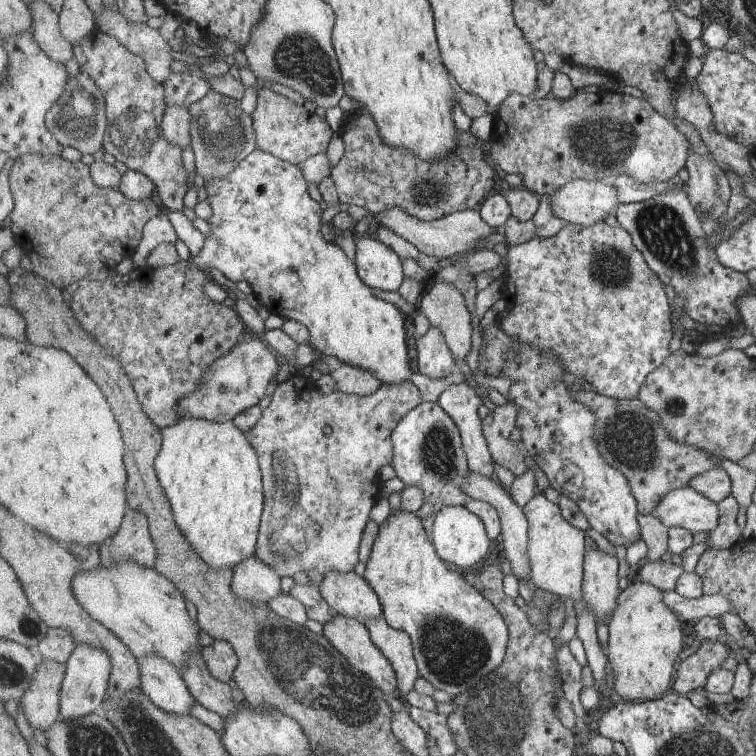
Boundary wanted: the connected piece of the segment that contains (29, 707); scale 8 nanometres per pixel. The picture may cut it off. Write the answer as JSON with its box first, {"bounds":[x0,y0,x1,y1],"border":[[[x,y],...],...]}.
{"bounds":[22,659,68,730],"border":[[[42,659],[33,686],[22,698],[23,712],[32,728],[46,730],[61,718],[60,692],[68,669],[67,662]]]}

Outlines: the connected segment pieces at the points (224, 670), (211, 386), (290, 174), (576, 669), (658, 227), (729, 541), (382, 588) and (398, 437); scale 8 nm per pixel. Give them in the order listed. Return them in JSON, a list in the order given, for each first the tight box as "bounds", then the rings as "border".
[{"bounds":[203,641,240,682],"border":[[[217,641],[203,648],[204,658],[211,674],[221,682],[234,680],[235,670],[240,663],[238,652],[229,641]]]},{"bounds":[179,335,279,423],"border":[[[249,335],[230,353],[216,360],[204,374],[204,384],[191,396],[179,401],[180,417],[201,417],[210,421],[224,423],[235,420],[236,416],[257,406],[279,372],[276,352],[265,338]]]},{"bounds":[191,149,411,384],"border":[[[255,149],[239,166],[235,167],[224,177],[207,179],[204,187],[207,192],[207,202],[212,209],[212,215],[208,218],[210,233],[206,236],[206,241],[199,256],[191,257],[191,261],[196,266],[207,271],[208,268],[218,269],[226,278],[234,283],[247,281],[253,290],[253,299],[265,312],[271,312],[282,317],[284,320],[296,320],[303,324],[310,332],[310,346],[321,352],[326,357],[334,356],[346,363],[363,367],[366,371],[372,372],[383,384],[399,384],[409,381],[411,378],[411,366],[409,366],[409,348],[407,340],[410,334],[410,325],[407,318],[399,311],[397,305],[386,302],[383,298],[371,293],[371,287],[363,282],[359,276],[356,261],[353,262],[343,250],[334,242],[325,240],[323,236],[323,210],[319,201],[315,201],[313,195],[309,193],[308,180],[304,176],[302,169],[292,162],[283,160],[270,152]]]},{"bounds":[557,643,587,719],"border":[[[566,643],[559,645],[557,648],[557,670],[558,676],[563,686],[563,696],[565,700],[571,702],[573,712],[577,717],[586,719],[587,713],[583,704],[581,704],[581,666],[571,655]]]},{"bounds":[615,184,749,326],"border":[[[676,184],[673,191],[648,201],[638,203],[624,203],[617,208],[615,217],[623,228],[626,228],[633,237],[635,246],[644,254],[646,261],[655,271],[655,274],[666,286],[671,286],[676,295],[685,301],[684,310],[699,324],[704,326],[733,326],[739,318],[735,310],[735,300],[743,296],[749,290],[747,276],[740,272],[724,267],[717,259],[714,249],[708,245],[707,236],[703,231],[702,220],[695,210],[694,204],[690,201],[690,196],[683,184]]]},{"bounds":[708,494,741,550],"border":[[[729,494],[718,502],[718,526],[709,531],[708,548],[723,550],[741,539],[741,529],[735,523],[737,501]]]},{"bounds":[363,508,510,699],"border":[[[401,508],[380,524],[363,576],[378,593],[385,620],[393,628],[409,633],[420,676],[436,689],[448,693],[450,698],[455,699],[470,688],[475,688],[506,659],[510,628],[504,616],[475,588],[470,577],[454,572],[443,562],[423,526],[423,520],[414,512]]]},{"bounds":[391,402,471,508],"border":[[[423,402],[414,408],[393,432],[394,461],[391,466],[397,476],[403,480],[407,487],[420,486],[425,491],[427,502],[432,502],[435,508],[450,507],[451,505],[465,505],[471,497],[463,490],[469,478],[470,466],[468,464],[465,445],[462,441],[462,432],[456,422],[447,414],[439,402]]]}]

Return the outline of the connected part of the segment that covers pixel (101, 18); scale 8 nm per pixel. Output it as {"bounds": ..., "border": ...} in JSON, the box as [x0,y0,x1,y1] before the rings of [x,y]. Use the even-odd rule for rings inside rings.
{"bounds":[96,6,174,82],"border":[[[106,6],[100,15],[96,16],[96,31],[108,34],[110,37],[120,40],[123,46],[137,53],[145,59],[149,74],[157,82],[165,82],[169,78],[169,73],[173,73],[172,64],[174,60],[173,48],[169,44],[169,39],[161,32],[161,29],[151,28],[147,21],[134,23],[130,18],[127,18],[119,8],[113,10],[111,6]]]}

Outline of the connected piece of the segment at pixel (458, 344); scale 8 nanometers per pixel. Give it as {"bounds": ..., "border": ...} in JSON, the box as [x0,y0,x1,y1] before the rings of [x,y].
{"bounds":[420,282,473,358],"border":[[[437,282],[424,294],[420,310],[431,326],[443,331],[454,358],[467,358],[473,344],[473,326],[463,294],[452,283]]]}

